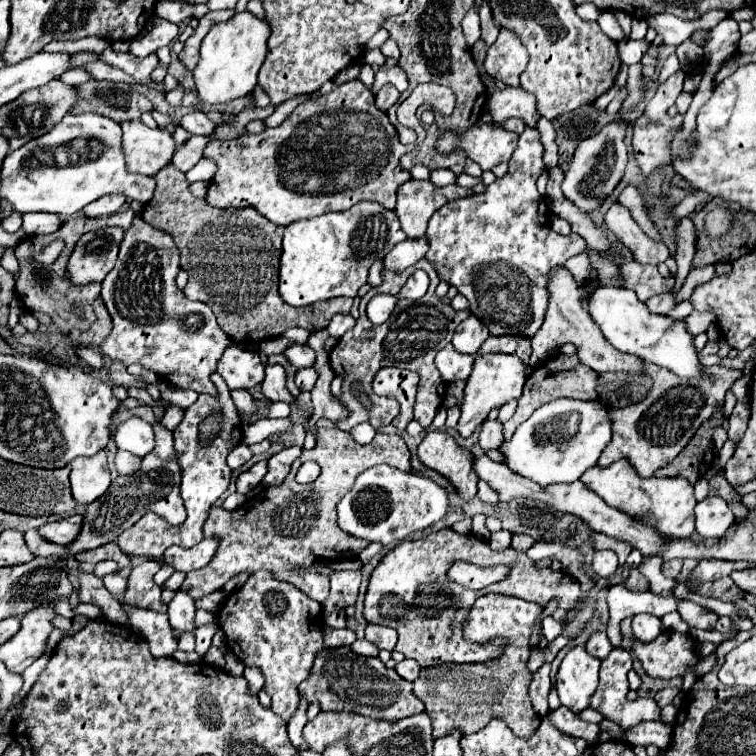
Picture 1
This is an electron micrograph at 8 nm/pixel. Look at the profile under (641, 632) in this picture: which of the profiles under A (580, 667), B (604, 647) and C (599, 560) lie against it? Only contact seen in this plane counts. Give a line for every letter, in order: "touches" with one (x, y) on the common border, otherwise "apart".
A: apart
B: apart
C: apart

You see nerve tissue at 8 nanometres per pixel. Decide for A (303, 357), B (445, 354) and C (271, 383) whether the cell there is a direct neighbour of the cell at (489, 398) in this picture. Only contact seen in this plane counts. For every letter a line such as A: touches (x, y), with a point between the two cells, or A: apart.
A: apart
B: touches (471, 368)
C: apart

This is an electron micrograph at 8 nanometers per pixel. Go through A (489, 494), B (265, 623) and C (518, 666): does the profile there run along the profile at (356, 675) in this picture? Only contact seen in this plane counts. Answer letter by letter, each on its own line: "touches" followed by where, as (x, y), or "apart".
A: apart
B: touches (308, 672)
C: touches (417, 696)

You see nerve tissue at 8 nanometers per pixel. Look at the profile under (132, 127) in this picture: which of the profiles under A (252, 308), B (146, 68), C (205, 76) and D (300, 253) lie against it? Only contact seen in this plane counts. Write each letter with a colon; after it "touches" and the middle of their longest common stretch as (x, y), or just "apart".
A: touches (161, 168)
B: apart
C: apart
D: apart

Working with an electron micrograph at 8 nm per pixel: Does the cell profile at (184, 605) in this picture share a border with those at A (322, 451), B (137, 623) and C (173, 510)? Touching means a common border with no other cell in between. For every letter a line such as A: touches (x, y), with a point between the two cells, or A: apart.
A: touches (187, 593)
B: touches (170, 625)
C: apart

